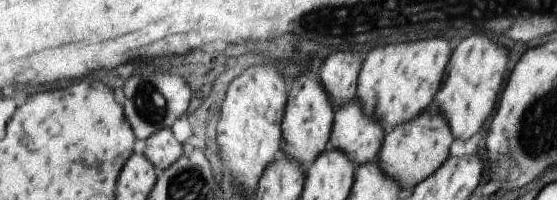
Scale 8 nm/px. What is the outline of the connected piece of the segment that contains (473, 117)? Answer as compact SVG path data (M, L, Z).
M469 34L454 48L449 64L451 68L447 68L447 80L443 80L443 88L439 90L439 96L435 97L434 102L443 110L447 108L445 116L447 120L451 120L451 130L455 137L469 140L485 126L485 120L497 106L499 92L505 82L507 64L507 50L497 44L493 46L493 40L483 34Z

